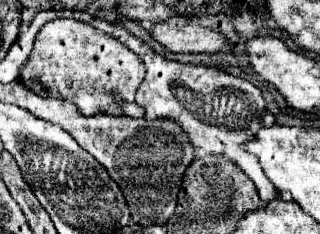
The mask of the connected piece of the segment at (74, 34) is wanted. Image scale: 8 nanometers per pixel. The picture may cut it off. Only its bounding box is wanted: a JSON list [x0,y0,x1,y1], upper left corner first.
[21,19,145,117]

